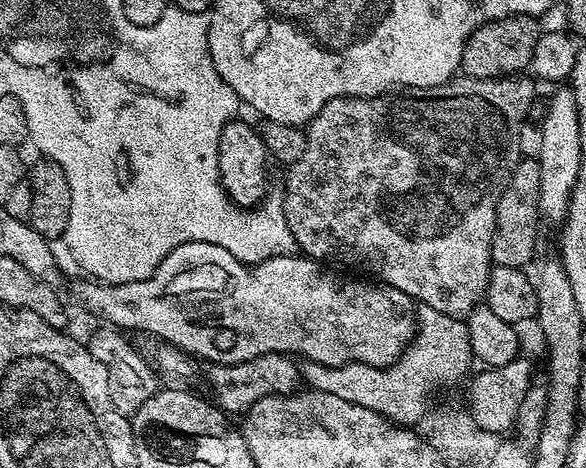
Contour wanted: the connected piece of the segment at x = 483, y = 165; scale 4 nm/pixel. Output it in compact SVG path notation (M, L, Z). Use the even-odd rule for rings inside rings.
M518 73L507 75L503 79L476 79L462 74L434 87L406 87L364 99L346 97L327 101L327 105L323 105L317 116L307 125L307 149L303 157L299 157L299 161L295 161L288 168L285 195L283 194L281 199L285 220L298 248L308 258L318 261L333 261L329 259L337 258L342 263L342 268L354 267L357 270L354 272L364 273L387 287L399 289L414 301L420 300L424 306L439 313L454 317L468 316L469 312L484 300L485 290L489 288L489 273L494 266L491 245L499 197L523 158L520 151L520 127L526 122L528 115L525 114L537 95L536 85L527 76L529 75Z

